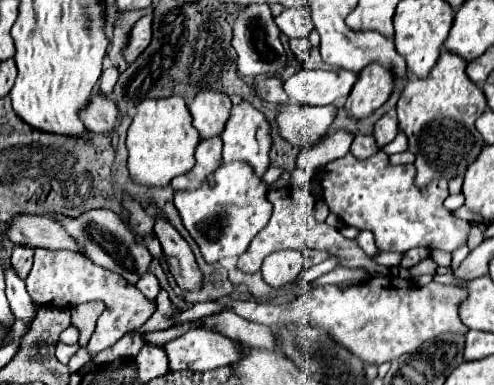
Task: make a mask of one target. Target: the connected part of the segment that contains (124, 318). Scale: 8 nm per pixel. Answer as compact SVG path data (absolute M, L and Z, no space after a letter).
M35 249L33 265L25 280L28 294L38 305L56 305L56 307L76 307L94 299L102 299L106 309L99 317L90 341L88 351L98 353L112 347L126 333L142 327L154 313L152 303L140 295L140 291L130 285L122 275L116 275L104 267L94 265L84 255L72 255L72 251L50 251Z

